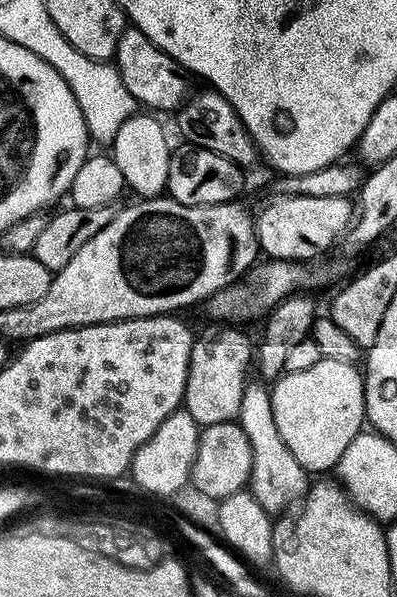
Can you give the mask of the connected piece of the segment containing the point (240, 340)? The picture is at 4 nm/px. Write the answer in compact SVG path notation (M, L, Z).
M219 323L216 329L207 329L196 336L189 363L189 375L185 385L182 408L200 425L229 423L238 418L241 411L241 395L249 384L247 368L253 365L253 345L239 327Z

